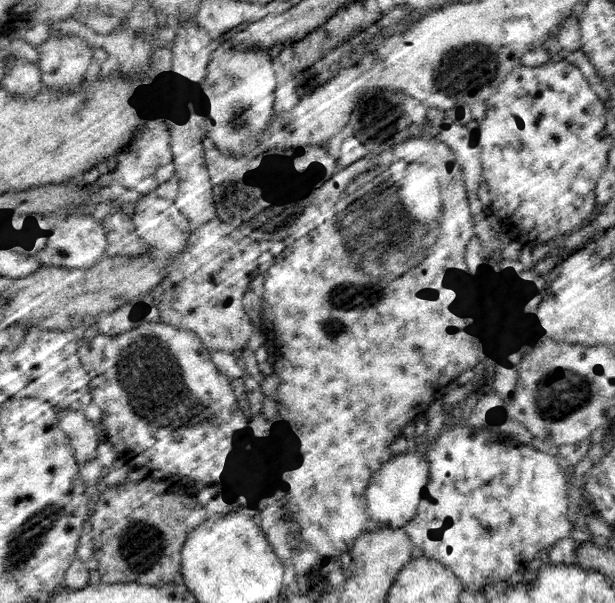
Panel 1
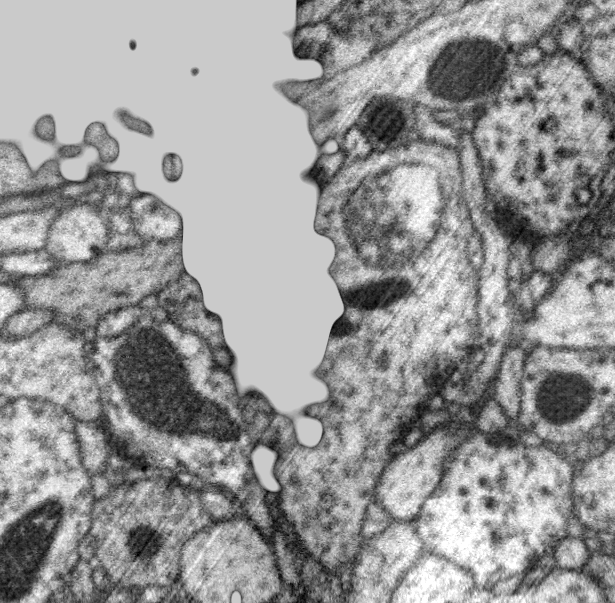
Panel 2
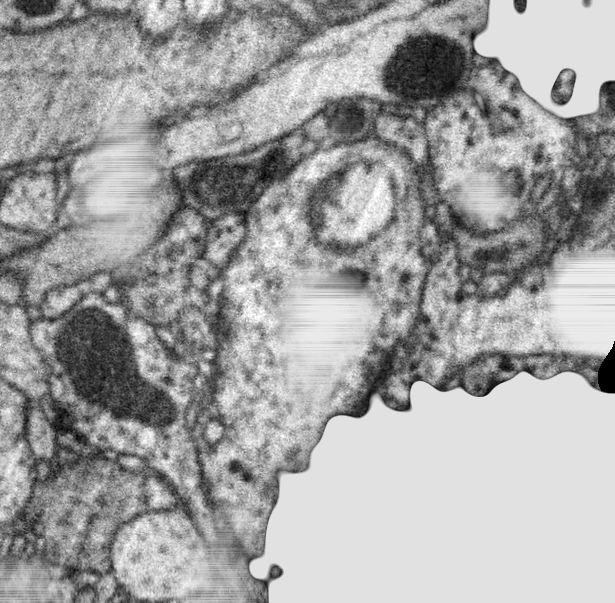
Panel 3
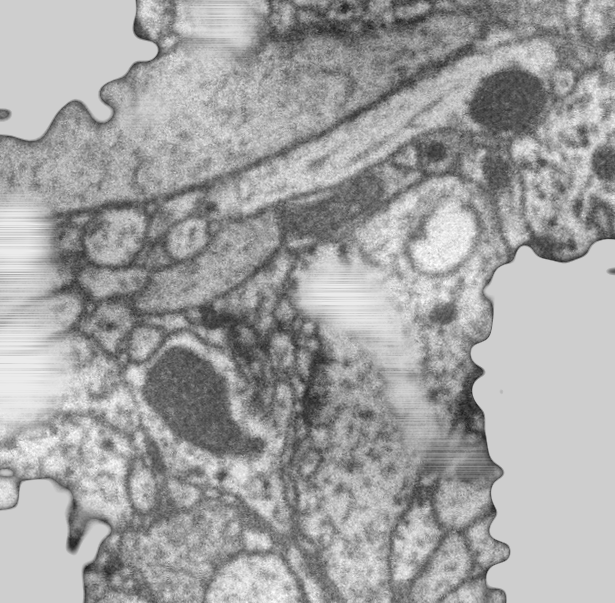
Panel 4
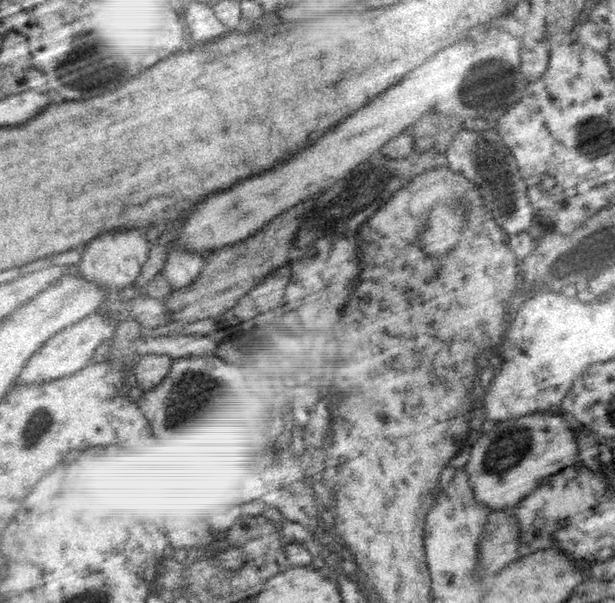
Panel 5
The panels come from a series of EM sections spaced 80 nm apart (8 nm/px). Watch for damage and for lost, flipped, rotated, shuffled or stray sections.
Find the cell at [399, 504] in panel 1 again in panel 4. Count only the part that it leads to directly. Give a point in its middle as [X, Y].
[479, 478]

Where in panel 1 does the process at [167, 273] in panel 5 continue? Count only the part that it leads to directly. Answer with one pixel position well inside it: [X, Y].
[158, 220]

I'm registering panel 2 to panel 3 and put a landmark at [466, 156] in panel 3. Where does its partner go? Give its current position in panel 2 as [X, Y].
[512, 156]

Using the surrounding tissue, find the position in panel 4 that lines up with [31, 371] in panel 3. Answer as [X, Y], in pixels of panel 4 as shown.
[121, 413]

